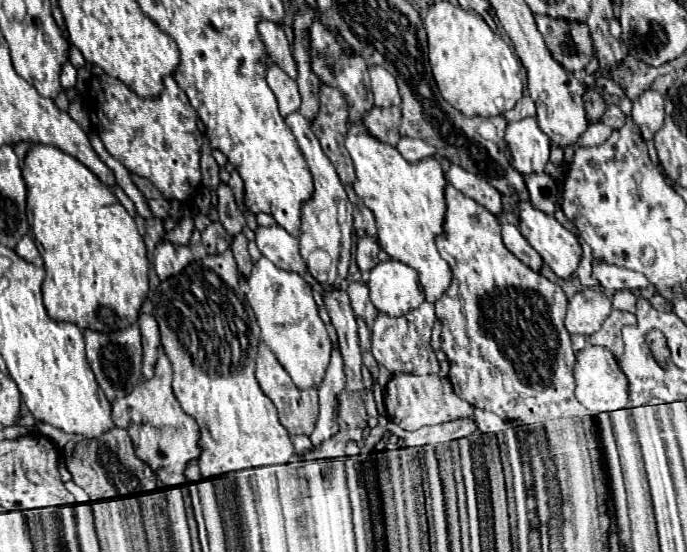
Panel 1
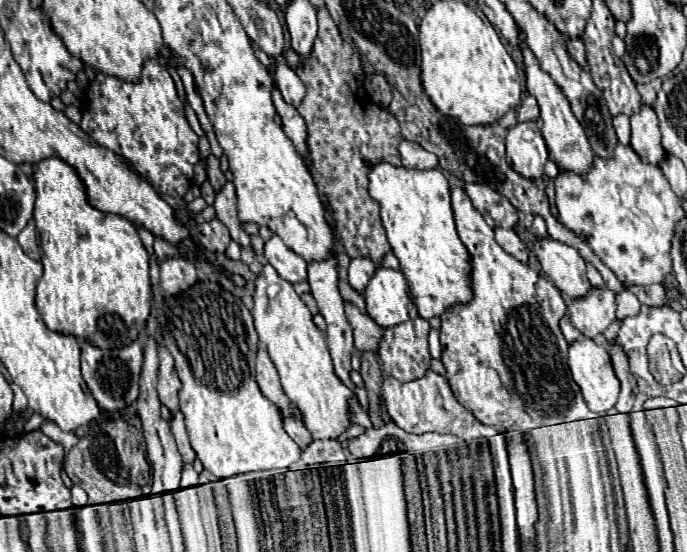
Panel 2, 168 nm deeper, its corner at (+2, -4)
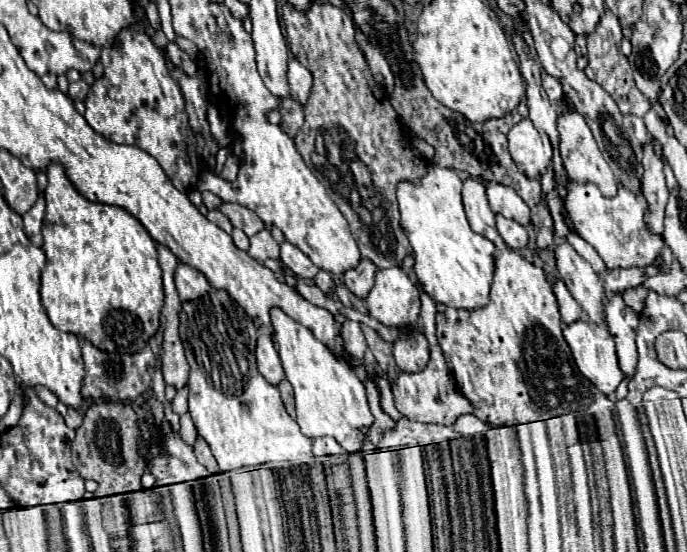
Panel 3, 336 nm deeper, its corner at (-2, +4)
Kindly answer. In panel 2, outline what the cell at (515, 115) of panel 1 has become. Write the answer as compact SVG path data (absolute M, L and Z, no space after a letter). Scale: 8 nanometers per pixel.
M529 95L519 107L519 121L537 121L539 119L539 105L533 95Z

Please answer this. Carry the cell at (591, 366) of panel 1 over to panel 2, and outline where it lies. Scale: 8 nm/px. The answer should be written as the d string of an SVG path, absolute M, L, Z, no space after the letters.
M577 339L573 343L569 343L569 359L567 365L571 369L571 375L575 379L575 383L581 387L585 403L591 411L595 413L607 413L619 397L619 379L613 373L613 365L609 359L609 353L605 347L597 345L593 339Z

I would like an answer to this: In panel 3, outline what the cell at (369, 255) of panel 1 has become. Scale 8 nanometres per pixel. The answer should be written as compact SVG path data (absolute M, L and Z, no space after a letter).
M361 259L357 267L345 271L345 285L353 295L365 299L375 283L375 271L377 267L369 259Z

